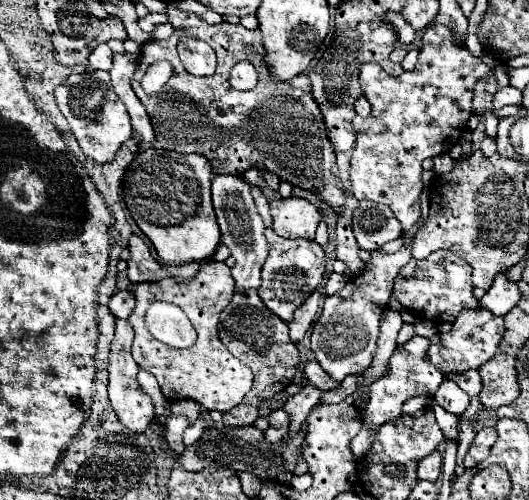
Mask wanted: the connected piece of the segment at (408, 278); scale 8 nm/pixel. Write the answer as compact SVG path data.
M447 249L433 251L427 259L417 261L411 259L401 273L397 275L393 297L413 315L419 319L429 319L435 323L453 323L455 317L467 307L477 309L479 301L473 295L473 283L471 283L471 269L465 259L457 257L455 253Z

